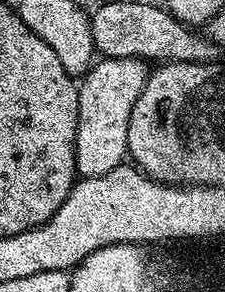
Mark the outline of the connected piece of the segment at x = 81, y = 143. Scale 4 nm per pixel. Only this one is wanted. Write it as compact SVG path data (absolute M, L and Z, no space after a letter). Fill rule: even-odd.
M102 57L95 60L81 78L78 85L78 126L74 144L79 178L108 175L112 167L127 160L128 119L132 115L132 107L136 107L136 99L140 99L140 91L144 91L147 76L148 65L141 57Z

